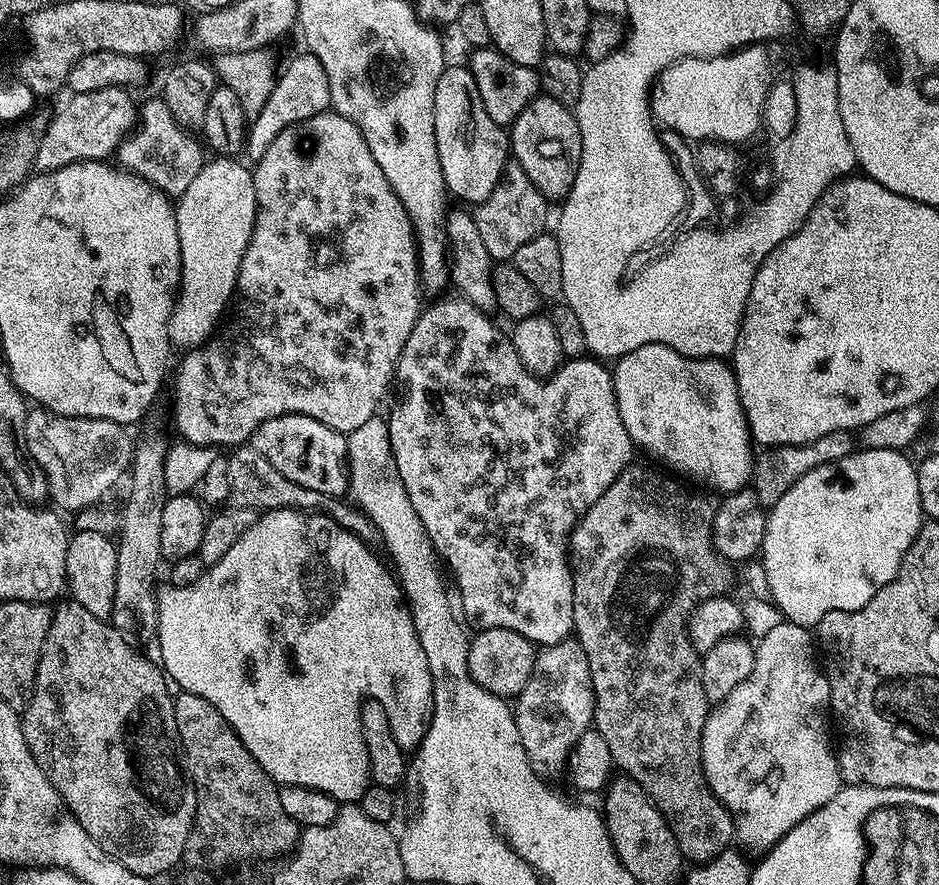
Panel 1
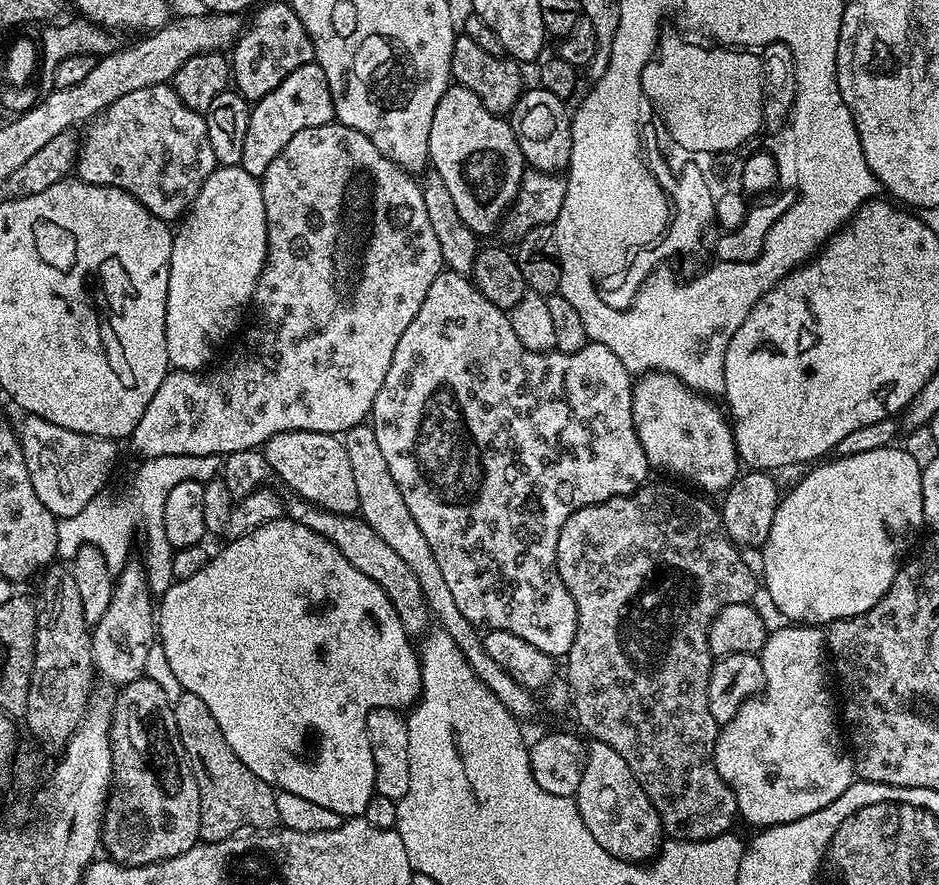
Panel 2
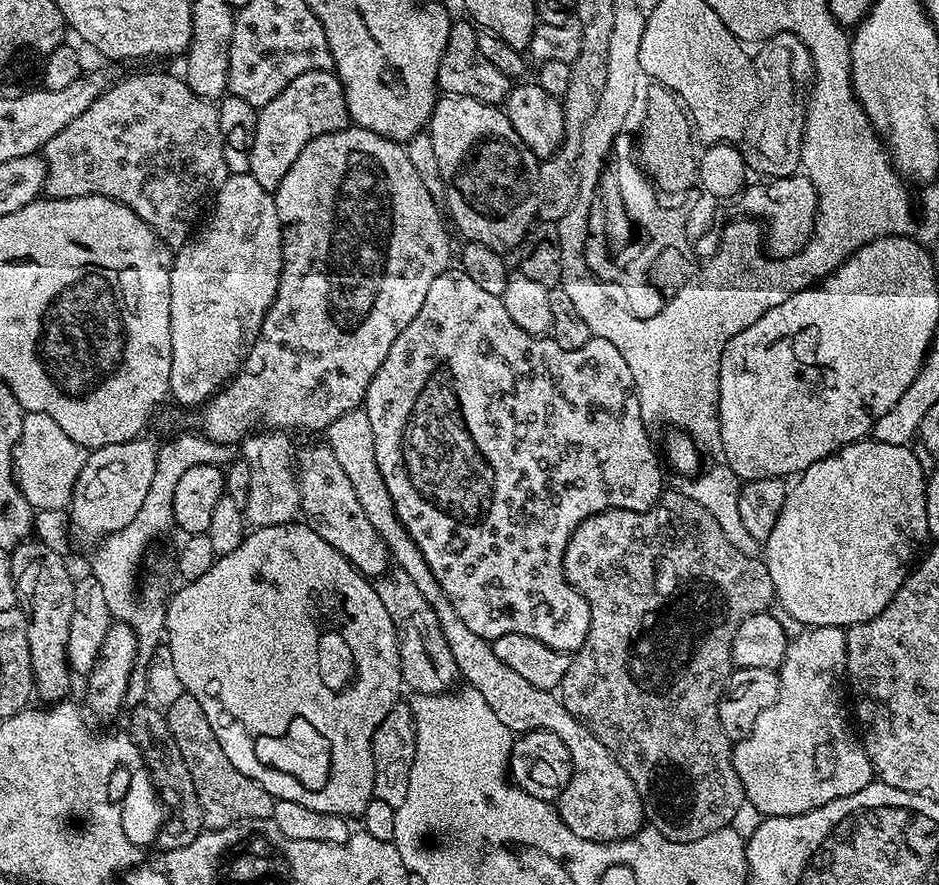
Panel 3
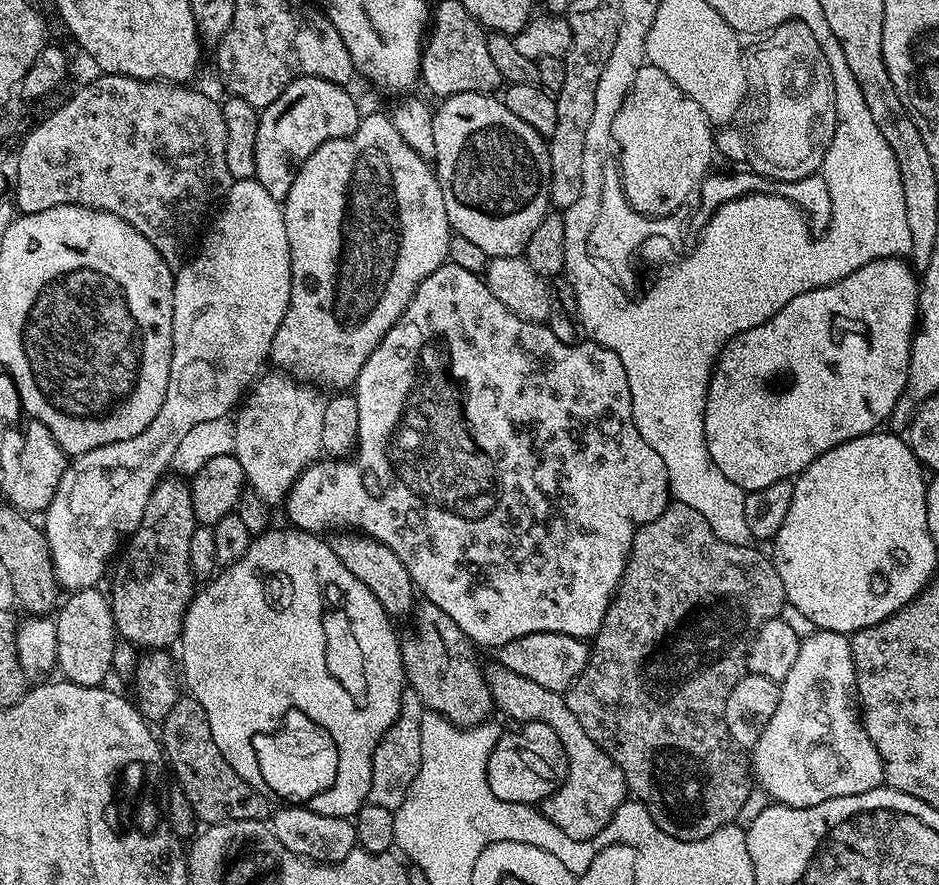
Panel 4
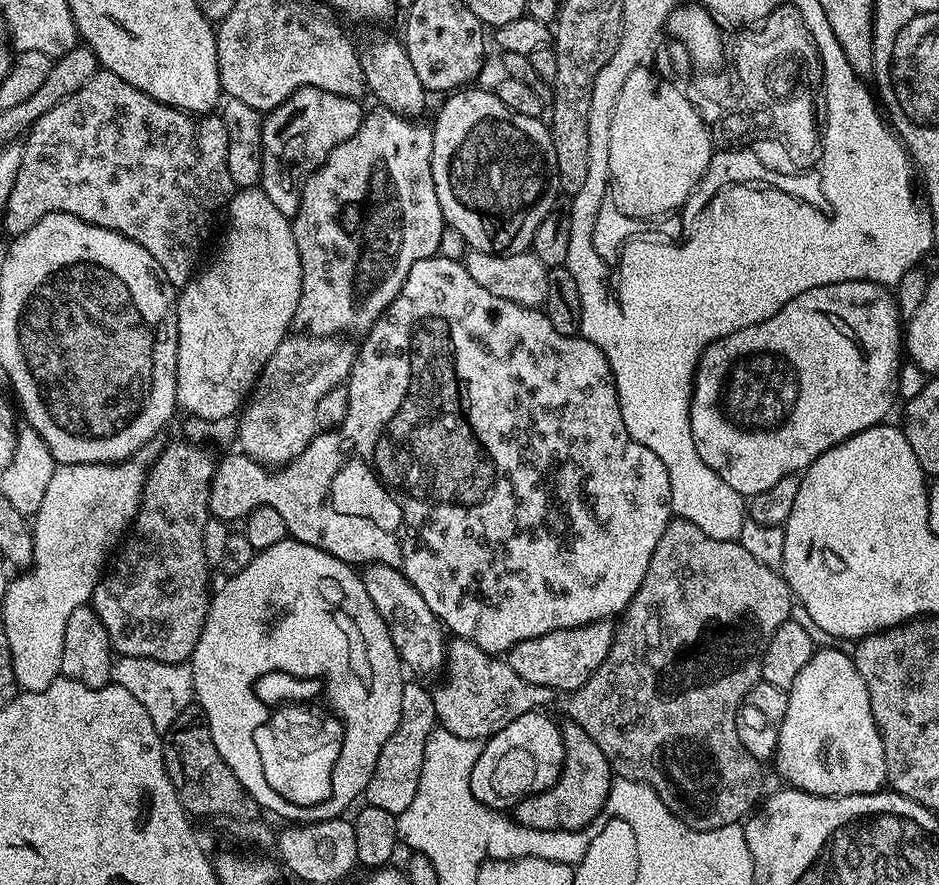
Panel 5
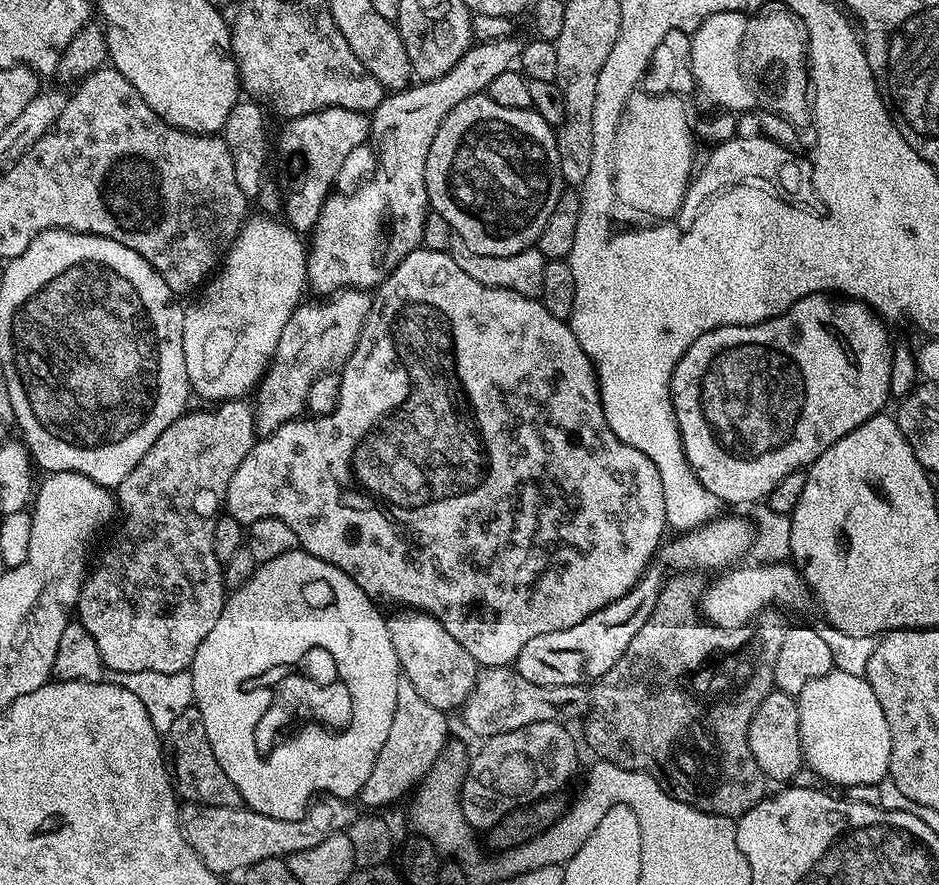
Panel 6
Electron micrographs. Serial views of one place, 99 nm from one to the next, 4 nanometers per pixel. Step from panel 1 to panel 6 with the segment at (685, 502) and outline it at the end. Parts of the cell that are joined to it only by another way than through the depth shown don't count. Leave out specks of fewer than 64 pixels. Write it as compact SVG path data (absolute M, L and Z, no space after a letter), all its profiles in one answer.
M672 574L665 579L664 589L660 592L652 617L648 619L646 626L642 626L642 630L638 630L638 634L630 638L630 646L626 646L622 658L618 658L618 662L614 662L614 666L610 666L610 670L606 670L606 674L602 674L602 678L598 678L591 685L590 707L582 727L589 746L600 751L600 760L626 770L650 774L650 778L654 778L654 782L658 782L669 794L678 798L678 802L686 802L700 812L709 812L711 816L739 818L746 815L756 805L756 801L763 800L766 795L766 777L758 762L754 762L754 754L750 752L748 731L758 706L776 688L774 664L778 662L778 652L782 650L782 642L786 639L789 625L784 624L785 613L780 610L765 610L755 620L743 624L740 628L717 628L701 622L698 619L698 605L700 597L704 595L706 584L698 577L696 574Z

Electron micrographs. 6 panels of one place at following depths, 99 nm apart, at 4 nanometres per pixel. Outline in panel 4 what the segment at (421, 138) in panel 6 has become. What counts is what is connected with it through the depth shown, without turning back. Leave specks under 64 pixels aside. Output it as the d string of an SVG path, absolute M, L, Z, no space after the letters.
M376 112L373 116L365 115L360 121L358 130L354 130L354 134L322 142L322 146L318 146L318 150L314 150L314 154L310 154L310 158L302 162L294 178L294 186L290 186L290 194L286 194L282 207L286 222L286 238L290 242L290 306L286 310L286 318L282 318L278 326L278 334L274 334L271 363L279 371L287 372L301 382L309 382L324 390L351 389L362 366L366 366L366 358L374 354L378 342L386 338L390 326L394 326L394 322L402 318L418 286L448 260L448 247L454 233L446 218L446 198L442 198L442 186L438 182L433 165L415 153L398 134L398 130L392 125L391 115L383 116L382 113Z

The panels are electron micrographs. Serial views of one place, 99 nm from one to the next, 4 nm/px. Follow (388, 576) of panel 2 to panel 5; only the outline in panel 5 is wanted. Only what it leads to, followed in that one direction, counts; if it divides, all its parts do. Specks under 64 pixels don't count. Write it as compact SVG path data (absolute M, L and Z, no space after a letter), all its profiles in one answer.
M452 638L447 646L448 655L442 669L444 681L431 689L432 705L439 727L450 730L450 734L458 734L458 738L483 742L510 726L514 718L547 709L547 704L554 699L552 689L533 686L526 678L518 678L507 659L474 646L474 642Z

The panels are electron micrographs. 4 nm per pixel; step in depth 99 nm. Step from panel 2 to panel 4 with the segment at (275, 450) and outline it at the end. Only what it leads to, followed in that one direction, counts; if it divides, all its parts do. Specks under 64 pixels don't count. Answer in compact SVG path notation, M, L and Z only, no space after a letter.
M336 534L331 537L330 543L342 566L346 566L346 570L350 570L350 574L354 574L354 578L358 578L358 582L362 582L362 586L366 586L374 598L378 598L389 618L413 615L418 596L406 566L402 566L402 558L398 558L390 546L363 534Z

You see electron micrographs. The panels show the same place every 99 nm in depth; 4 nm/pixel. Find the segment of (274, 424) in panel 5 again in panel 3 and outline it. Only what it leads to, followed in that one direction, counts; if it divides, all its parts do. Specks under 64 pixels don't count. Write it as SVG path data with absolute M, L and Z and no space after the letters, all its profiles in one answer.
M257 430L242 441L243 463L250 466L250 490L243 497L245 521L252 528L293 523L301 515L300 481L294 467L292 440L284 430Z

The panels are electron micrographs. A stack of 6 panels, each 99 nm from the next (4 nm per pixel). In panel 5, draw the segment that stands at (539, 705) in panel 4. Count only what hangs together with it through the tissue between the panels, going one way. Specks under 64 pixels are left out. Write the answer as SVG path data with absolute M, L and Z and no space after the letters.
M568 718L565 721L560 724L564 743L564 769L554 786L522 798L514 805L514 819L523 828L547 832L579 832L589 827L596 815L599 817L603 813L608 795L614 791L614 773L598 742L594 742L594 738L590 738L590 734L586 734L586 730L582 730L582 726L578 726L575 720Z

